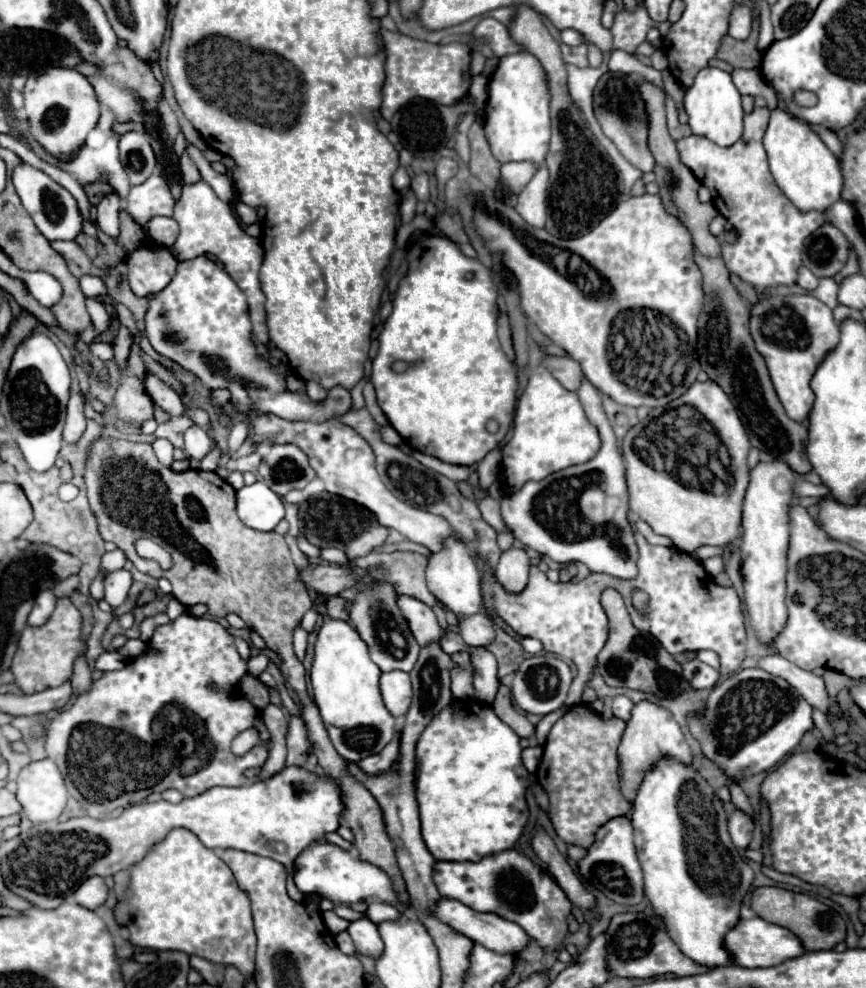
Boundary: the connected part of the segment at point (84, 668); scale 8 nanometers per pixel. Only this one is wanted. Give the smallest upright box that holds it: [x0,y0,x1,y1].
[72,654,92,694]

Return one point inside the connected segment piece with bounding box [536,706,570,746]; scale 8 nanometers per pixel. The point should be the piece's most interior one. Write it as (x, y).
(549, 720)

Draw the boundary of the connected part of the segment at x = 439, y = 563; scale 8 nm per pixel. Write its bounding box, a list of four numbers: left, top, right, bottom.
[426,538,482,620]

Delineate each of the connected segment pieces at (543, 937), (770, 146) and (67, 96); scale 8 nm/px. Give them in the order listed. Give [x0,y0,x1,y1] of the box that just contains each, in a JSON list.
[[434,850,570,950],[764,108,842,212],[24,68,100,160]]

